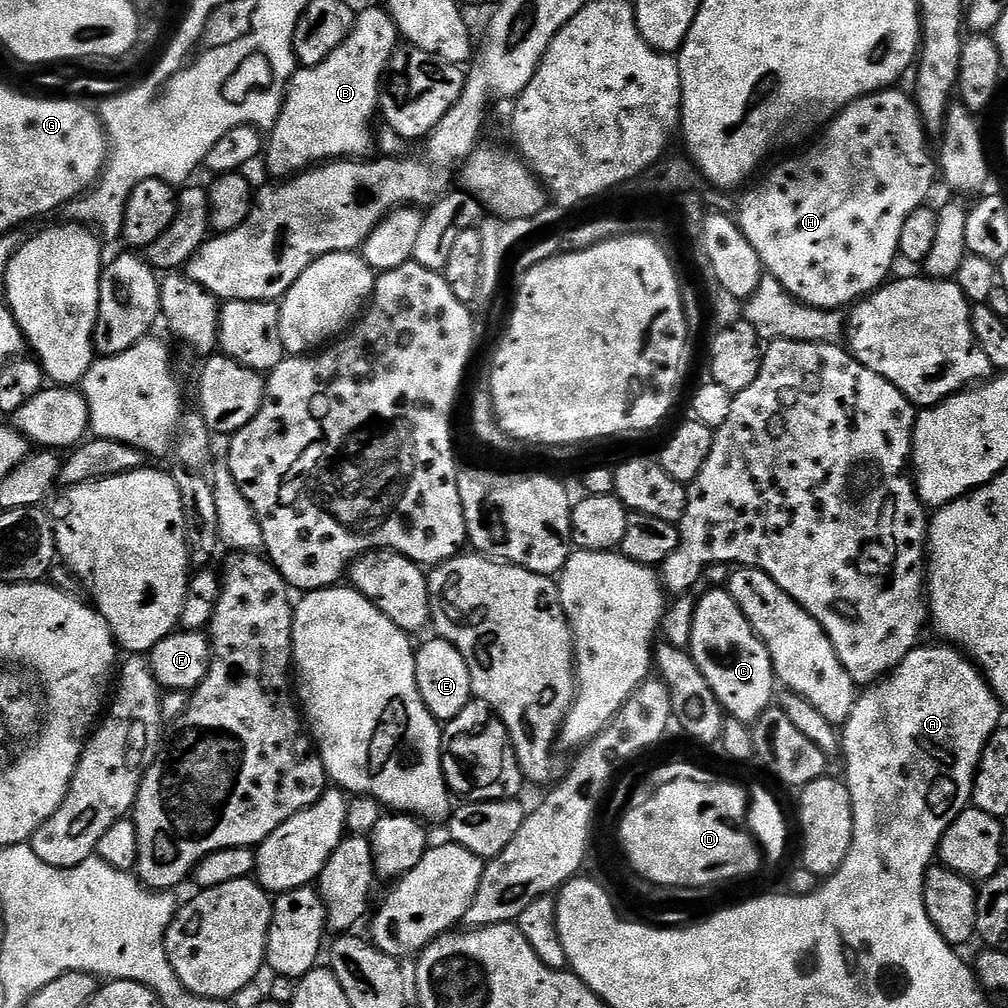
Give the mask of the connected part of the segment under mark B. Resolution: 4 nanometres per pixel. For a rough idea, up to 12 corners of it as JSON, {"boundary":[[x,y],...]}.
{"boundary":[[360,8],[297,67],[266,140],[272,178],[374,152],[398,33]]}

